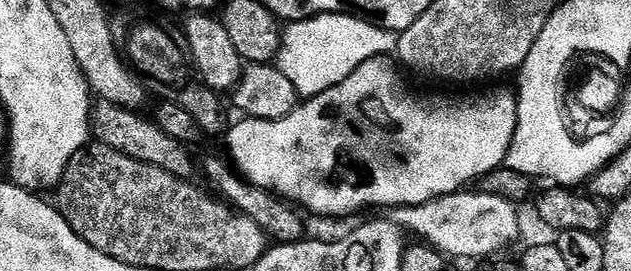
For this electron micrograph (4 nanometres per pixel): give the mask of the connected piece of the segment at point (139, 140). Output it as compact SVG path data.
M97 101L92 112L95 141L114 148L134 160L150 164L154 168L162 168L175 178L195 179L195 174L198 174L198 162L192 159L192 154L188 151L191 149L185 143L174 140L174 136L167 134L151 117L143 118L142 115L143 113L127 110L118 104Z

